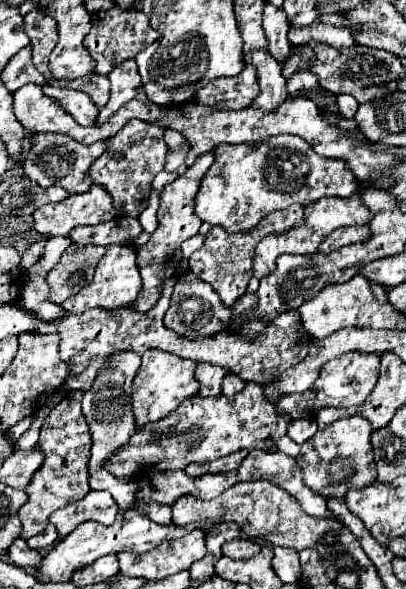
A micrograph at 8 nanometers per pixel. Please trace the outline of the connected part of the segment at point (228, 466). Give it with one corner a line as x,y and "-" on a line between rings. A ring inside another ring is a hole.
240,450
236,454
230,454
226,458
220,458
220,460
212,462
212,464
190,464
190,466
186,466
186,472
188,472
188,476
190,476
190,472
192,472
192,476
206,474
206,472
212,472
212,474
232,472
240,466
240,462
246,458
246,454
248,454
248,450
-
196,466
198,466
198,470
196,470

